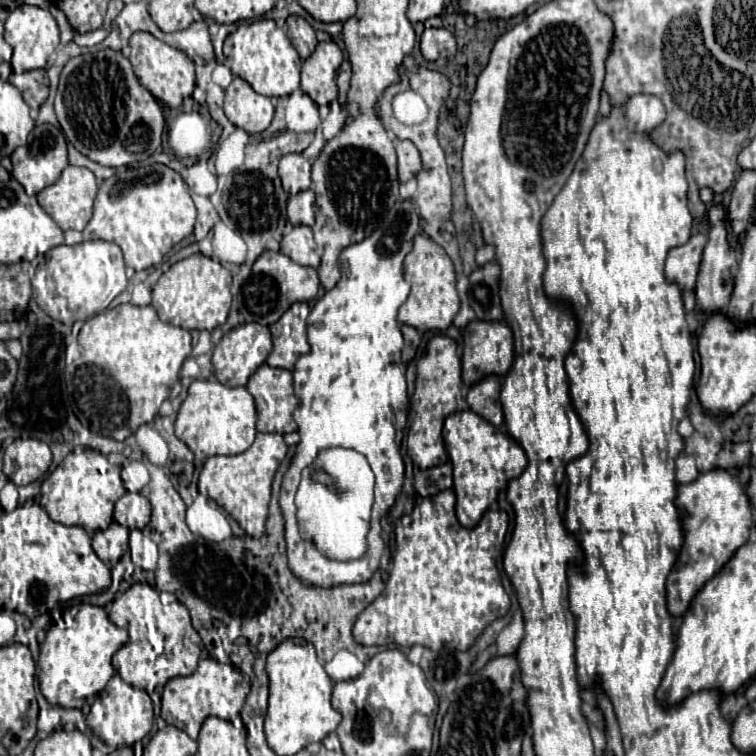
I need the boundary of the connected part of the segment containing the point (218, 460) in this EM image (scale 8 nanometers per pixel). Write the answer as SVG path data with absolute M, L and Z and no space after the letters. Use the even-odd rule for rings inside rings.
M257 434L249 450L237 456L211 456L205 460L203 472L199 476L199 492L213 498L225 512L229 512L239 526L261 538L265 534L265 522L271 502L271 484L275 470L287 454L287 444L281 434Z

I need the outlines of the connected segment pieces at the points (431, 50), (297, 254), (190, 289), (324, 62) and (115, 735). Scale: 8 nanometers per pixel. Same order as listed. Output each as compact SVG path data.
M427 28L421 34L419 46L421 46L421 54L429 62L435 62L441 54L443 56L455 56L457 54L457 40L445 28Z
M293 226L283 234L281 252L287 254L293 262L303 266L319 266L319 256L315 252L313 230L309 226Z
M193 254L177 264L173 264L153 288L153 308L165 314L169 324L181 326L185 330L207 330L223 326L231 308L231 272L223 268L217 260Z
M319 42L315 52L303 62L301 90L319 106L337 100L337 72L343 54L335 42Z
M113 676L107 684L107 688L99 694L95 704L91 706L91 712L87 714L87 726L92 733L101 738L109 748L119 746L131 746L139 740L143 740L153 726L153 702L145 690L133 688L131 684L123 682L119 676Z

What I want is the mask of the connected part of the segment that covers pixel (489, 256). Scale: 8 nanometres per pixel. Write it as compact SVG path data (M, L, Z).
M484 244L477 250L476 263L483 266L487 262L491 262L495 258L495 247L489 244Z

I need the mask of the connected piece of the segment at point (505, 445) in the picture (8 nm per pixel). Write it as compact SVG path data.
M465 410L447 416L443 426L445 448L453 464L453 490L457 494L457 518L465 528L473 528L485 510L497 500L499 478L515 478L527 466L527 456L519 442L491 426L479 414Z

